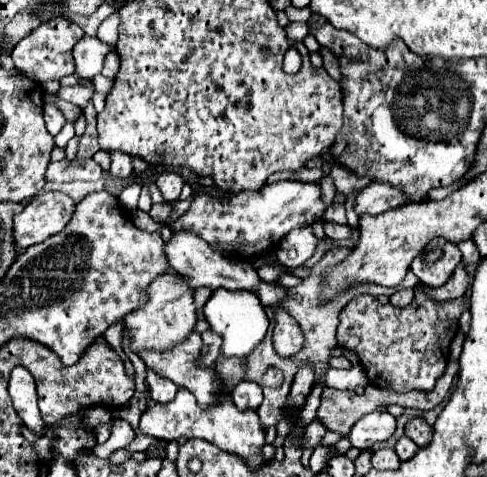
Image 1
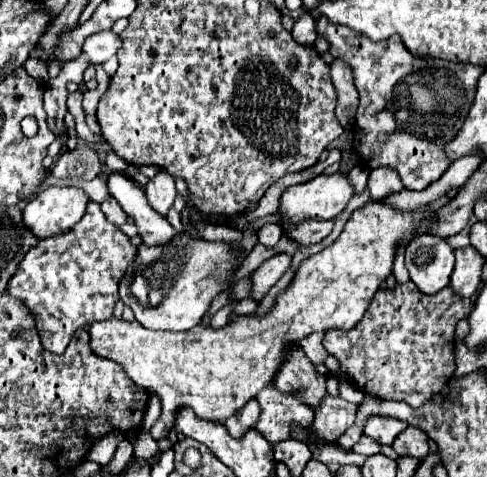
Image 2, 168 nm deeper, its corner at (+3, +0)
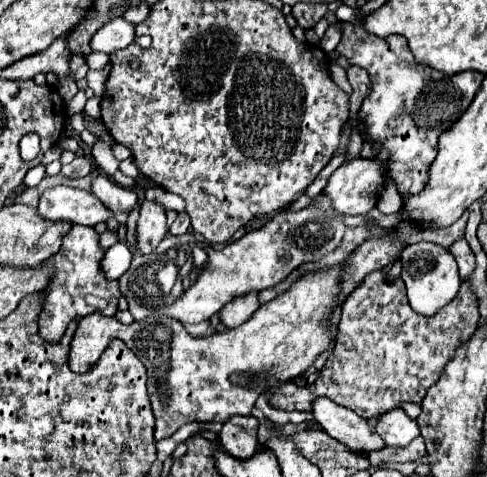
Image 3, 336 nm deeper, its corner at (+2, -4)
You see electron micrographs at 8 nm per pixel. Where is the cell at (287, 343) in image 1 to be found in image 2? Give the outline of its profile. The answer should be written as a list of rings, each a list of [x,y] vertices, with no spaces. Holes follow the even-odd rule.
[[[299,344],[297,348],[289,348],[289,356],[285,356],[285,364],[277,370],[273,384],[285,394],[297,394],[301,402],[311,408],[317,406],[321,396],[325,396],[325,376],[315,370]]]

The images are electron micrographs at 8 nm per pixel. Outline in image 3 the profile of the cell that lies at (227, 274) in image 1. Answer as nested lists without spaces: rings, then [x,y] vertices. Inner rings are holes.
[[[100,174],[92,180],[92,194],[98,196],[114,214],[118,212],[126,212],[130,214],[130,210],[134,208],[134,204],[138,202],[136,192],[130,188],[122,188],[116,182],[110,180],[110,176]]]

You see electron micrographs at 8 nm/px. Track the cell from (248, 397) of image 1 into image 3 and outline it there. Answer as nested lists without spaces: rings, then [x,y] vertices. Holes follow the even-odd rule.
[[[232,416],[222,424],[220,430],[220,444],[224,450],[238,458],[238,460],[248,460],[254,456],[258,440],[254,438],[258,430],[258,420],[252,416]]]

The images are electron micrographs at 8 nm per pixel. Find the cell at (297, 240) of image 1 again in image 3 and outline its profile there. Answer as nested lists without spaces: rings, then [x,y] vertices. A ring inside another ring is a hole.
[[[250,292],[246,296],[240,296],[238,300],[232,300],[230,304],[226,304],[226,308],[222,308],[220,312],[220,322],[224,324],[224,328],[236,328],[242,322],[246,322],[258,308],[258,292]]]

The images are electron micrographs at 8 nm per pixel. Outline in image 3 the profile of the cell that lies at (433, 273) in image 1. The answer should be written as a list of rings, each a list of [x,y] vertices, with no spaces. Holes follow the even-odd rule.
[[[418,242],[410,244],[402,250],[400,254],[402,262],[402,274],[400,278],[406,284],[406,294],[408,294],[408,304],[412,306],[414,312],[420,316],[434,316],[440,308],[444,308],[458,292],[462,280],[458,276],[458,266],[452,254],[432,242]]]

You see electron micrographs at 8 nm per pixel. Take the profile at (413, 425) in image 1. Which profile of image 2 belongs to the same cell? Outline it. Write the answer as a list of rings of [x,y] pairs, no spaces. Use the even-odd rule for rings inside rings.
[[[407,426],[405,432],[401,432],[401,436],[393,442],[393,448],[399,456],[413,456],[421,460],[429,454],[429,438],[419,428]]]

